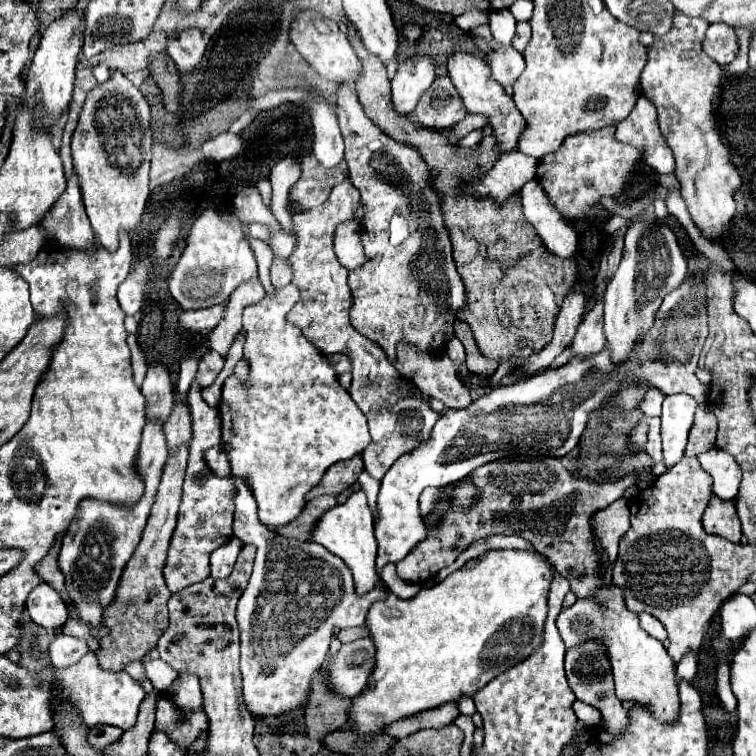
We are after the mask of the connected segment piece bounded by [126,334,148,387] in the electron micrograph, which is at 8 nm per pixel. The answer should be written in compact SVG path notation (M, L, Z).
M130 334L126 342L128 342L128 348L132 352L133 378L136 385L141 387L148 369L146 356L142 354L142 350L140 350L140 346L136 342L136 334Z

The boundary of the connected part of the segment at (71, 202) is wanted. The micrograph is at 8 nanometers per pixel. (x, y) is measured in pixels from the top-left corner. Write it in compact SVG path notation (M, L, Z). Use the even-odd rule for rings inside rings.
M76 174L66 180L66 190L58 196L58 202L50 206L50 210L44 214L40 226L46 228L48 236L62 246L86 252L92 252L96 248L94 232L84 212L82 192Z

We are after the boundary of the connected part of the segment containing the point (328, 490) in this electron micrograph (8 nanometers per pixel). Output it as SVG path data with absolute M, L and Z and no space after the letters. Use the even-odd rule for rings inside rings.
M350 458L344 462L336 462L334 466L330 466L330 470L326 470L322 482L318 486L314 486L314 490L310 490L310 494L306 494L306 500L318 498L322 494L330 494L330 496L340 496L346 490L350 490L356 480L358 474L362 472L362 458Z

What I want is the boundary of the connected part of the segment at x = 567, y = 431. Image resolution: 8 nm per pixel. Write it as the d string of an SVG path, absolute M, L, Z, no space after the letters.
M600 350L594 358L570 358L560 368L546 368L544 372L532 374L512 386L498 386L492 392L480 396L470 406L462 410L444 410L442 418L434 424L434 430L418 450L412 450L410 454L404 454L394 462L394 466L386 472L386 476L380 482L378 502L376 502L376 522L374 522L374 534L378 540L378 556L376 556L376 570L378 576L382 574L382 568L386 564L402 560L420 540L426 538L426 528L420 516L418 498L424 488L442 488L450 482L456 482L464 476L468 476L478 466L506 458L506 456L518 456L518 454L530 454L530 456L556 456L562 458L570 450L576 448L578 438L582 430L586 428L588 412L602 406L614 390L622 386L622 370L610 362L610 350Z

